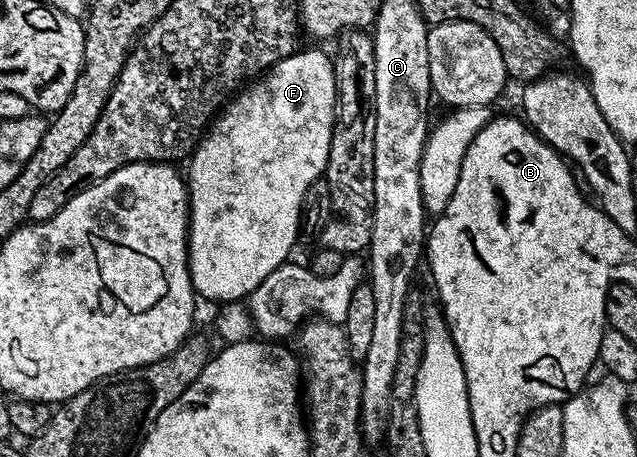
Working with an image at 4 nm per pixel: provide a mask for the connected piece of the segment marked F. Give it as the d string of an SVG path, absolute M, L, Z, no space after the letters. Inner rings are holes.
M298 49L296 54L284 58L269 67L256 80L250 81L236 96L226 101L223 109L212 119L207 133L198 141L192 151L193 163L187 170L189 188L189 275L193 281L193 289L198 295L210 298L213 304L240 302L248 299L252 291L262 284L275 268L279 268L290 257L293 245L297 242L297 230L302 229L301 206L305 203L305 193L311 184L324 175L325 166L329 162L329 149L333 135L333 119L337 108L337 77L333 71L334 59L328 58L321 50Z

